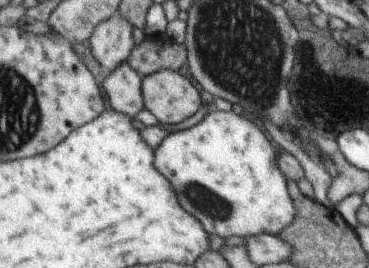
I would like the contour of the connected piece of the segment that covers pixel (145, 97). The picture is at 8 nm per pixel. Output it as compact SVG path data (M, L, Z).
M173 68L141 77L143 108L158 122L175 124L200 110L197 88Z

